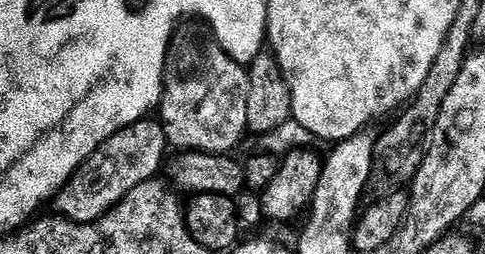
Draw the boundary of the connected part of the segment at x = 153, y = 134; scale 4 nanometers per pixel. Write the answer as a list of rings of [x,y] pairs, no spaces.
[[[150,117],[115,133],[58,188],[52,199],[52,206],[58,210],[55,212],[73,223],[94,223],[101,215],[109,213],[123,197],[136,189],[136,185],[159,174],[158,141],[160,142],[160,127]]]

